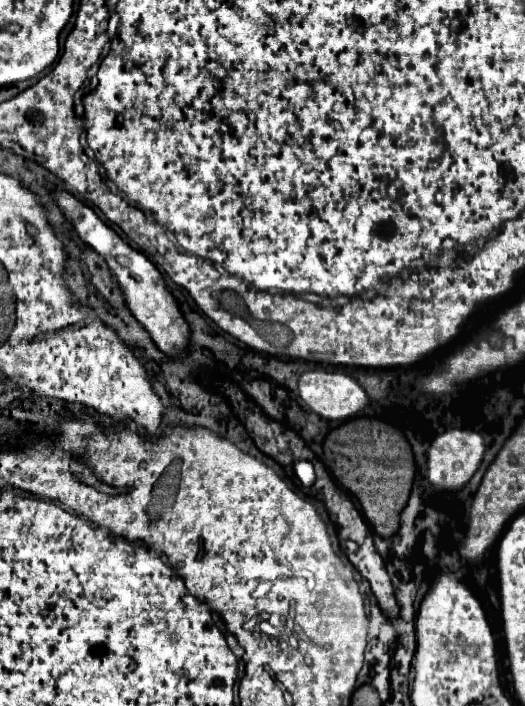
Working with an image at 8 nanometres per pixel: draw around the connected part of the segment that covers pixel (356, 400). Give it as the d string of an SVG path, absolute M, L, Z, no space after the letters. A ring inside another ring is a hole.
M314 369L304 372L298 380L298 392L300 392L300 398L306 402L306 406L326 420L348 420L370 406L370 398L364 392L364 388L342 371L329 372Z

